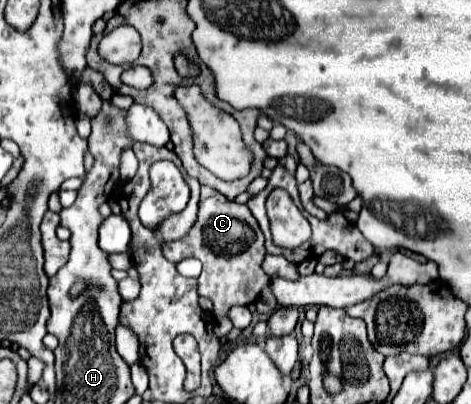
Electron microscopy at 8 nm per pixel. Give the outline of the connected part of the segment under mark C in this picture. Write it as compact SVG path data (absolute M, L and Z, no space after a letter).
M202 187L198 219L186 237L164 243L164 257L168 261L182 261L186 257L196 257L202 261L202 275L198 277L198 293L212 299L212 315L222 319L234 305L250 305L256 301L262 287L270 283L270 277L262 271L262 261L266 255L264 235L258 221L246 205L228 201L222 193Z

